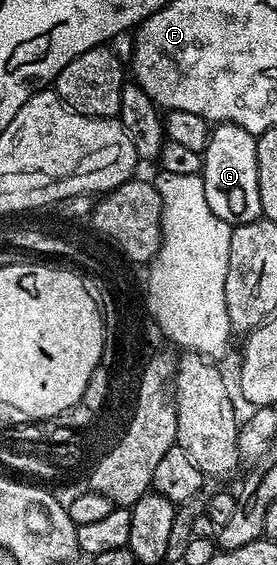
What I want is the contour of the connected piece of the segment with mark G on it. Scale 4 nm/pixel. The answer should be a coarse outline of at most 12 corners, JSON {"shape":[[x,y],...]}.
{"shape":[[209,131],[206,206],[233,226],[261,219],[256,136]]}

